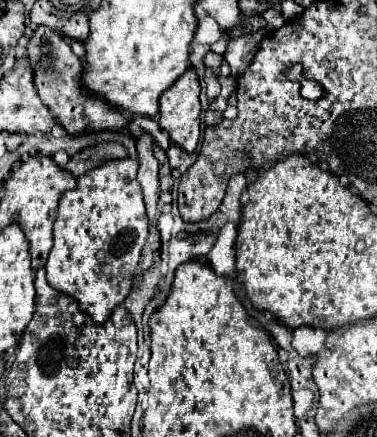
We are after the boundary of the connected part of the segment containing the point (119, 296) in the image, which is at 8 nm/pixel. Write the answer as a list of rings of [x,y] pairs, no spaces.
[[[112,159],[112,163],[94,167],[92,171],[86,171],[82,177],[78,177],[76,189],[66,191],[58,203],[53,226],[54,247],[46,263],[48,283],[66,295],[72,295],[80,303],[80,309],[94,319],[94,323],[104,323],[110,317],[112,309],[116,305],[122,305],[128,297],[136,267],[140,263],[142,247],[150,235],[146,205],[142,199],[142,189],[136,181],[136,173],[136,159]]]

